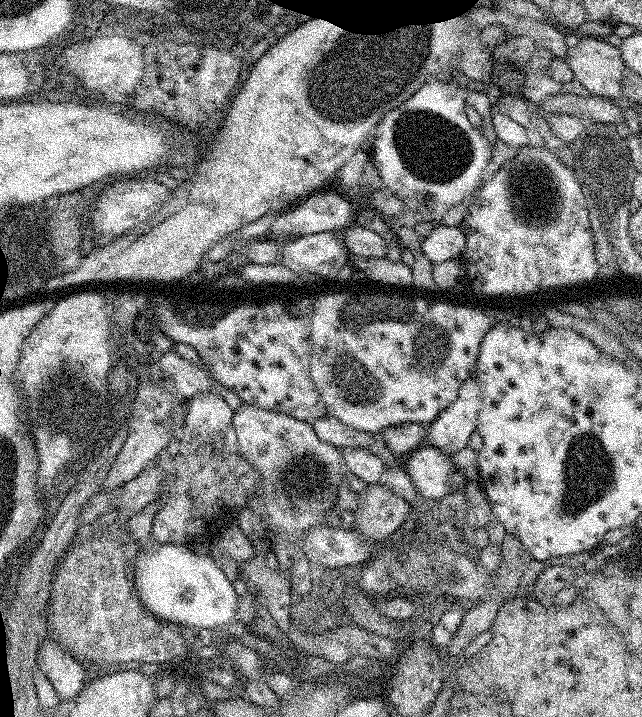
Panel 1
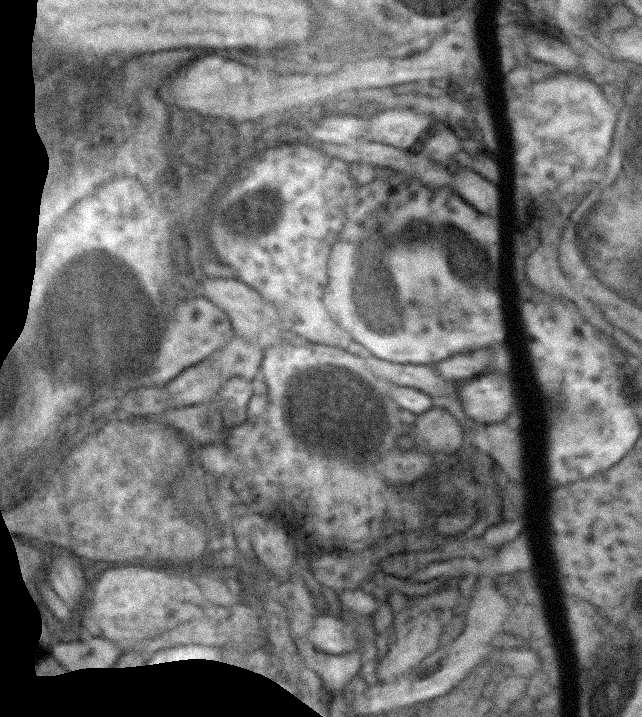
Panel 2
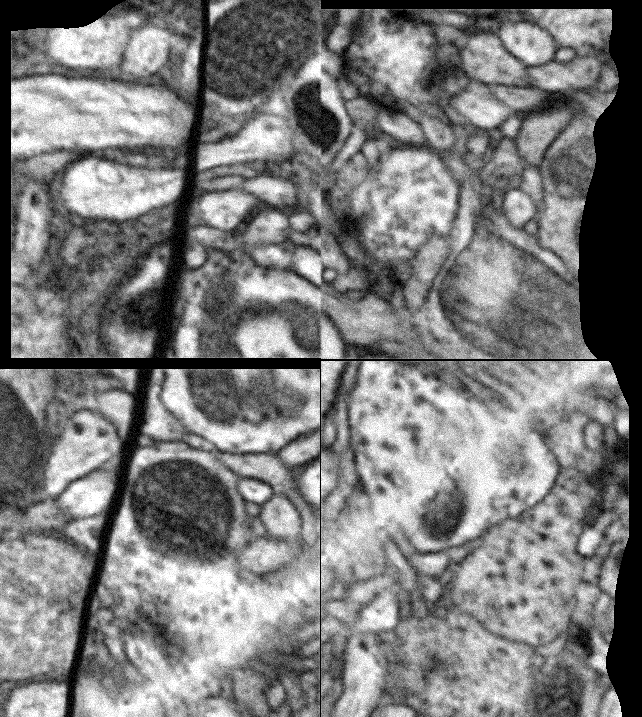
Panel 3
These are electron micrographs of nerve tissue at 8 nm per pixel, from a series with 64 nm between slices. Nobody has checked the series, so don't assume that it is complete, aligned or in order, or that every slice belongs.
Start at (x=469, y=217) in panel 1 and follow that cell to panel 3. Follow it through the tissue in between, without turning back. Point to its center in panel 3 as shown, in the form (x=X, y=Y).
(x=409, y=198)

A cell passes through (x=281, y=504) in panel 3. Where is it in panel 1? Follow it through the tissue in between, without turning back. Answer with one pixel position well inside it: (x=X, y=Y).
(x=378, y=513)

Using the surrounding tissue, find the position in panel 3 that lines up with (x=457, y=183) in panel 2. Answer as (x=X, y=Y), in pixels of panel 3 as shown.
(x=289, y=258)

